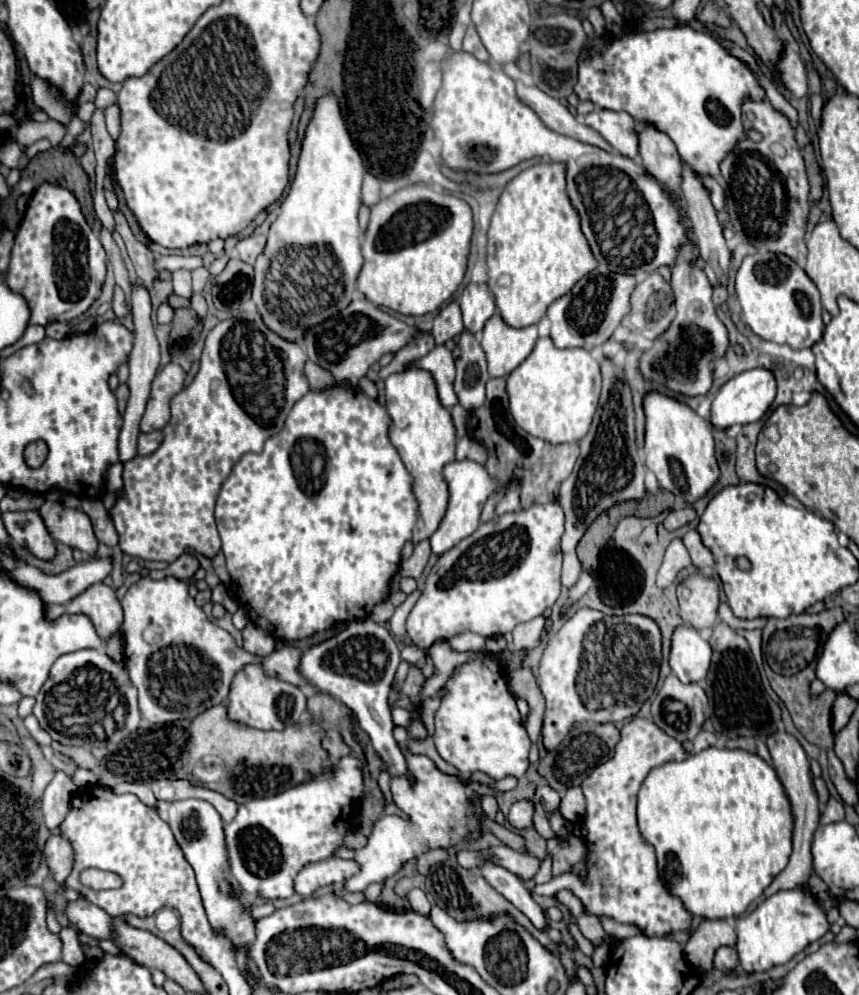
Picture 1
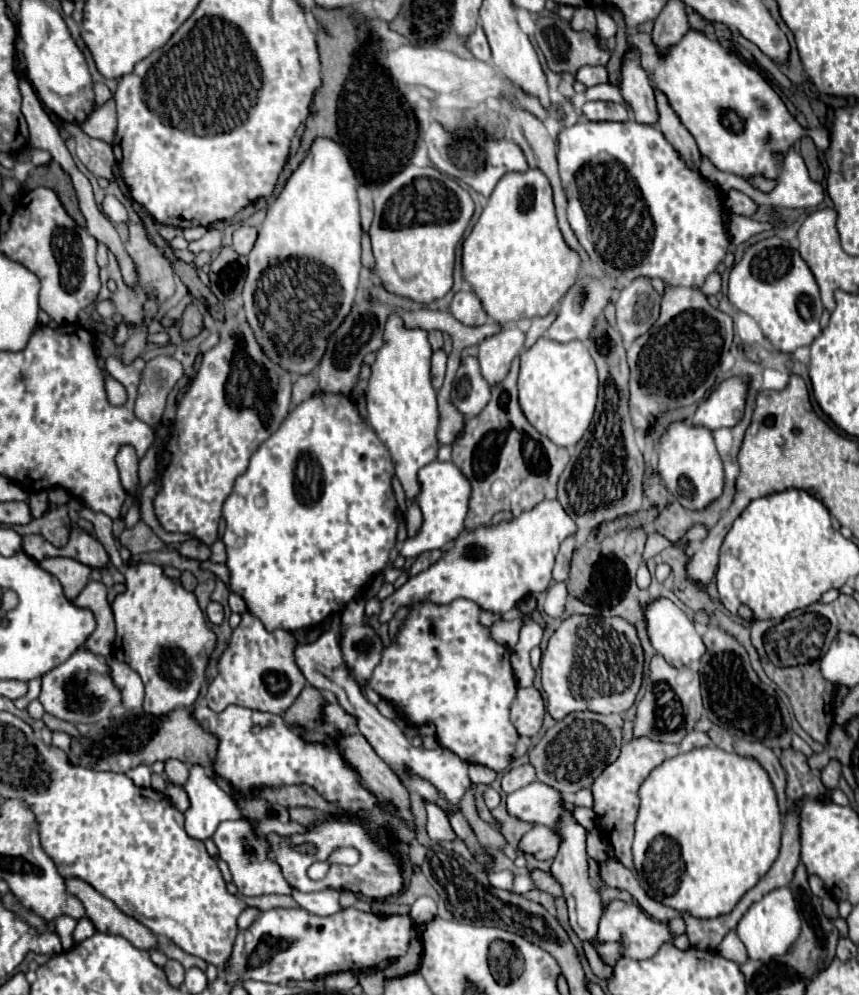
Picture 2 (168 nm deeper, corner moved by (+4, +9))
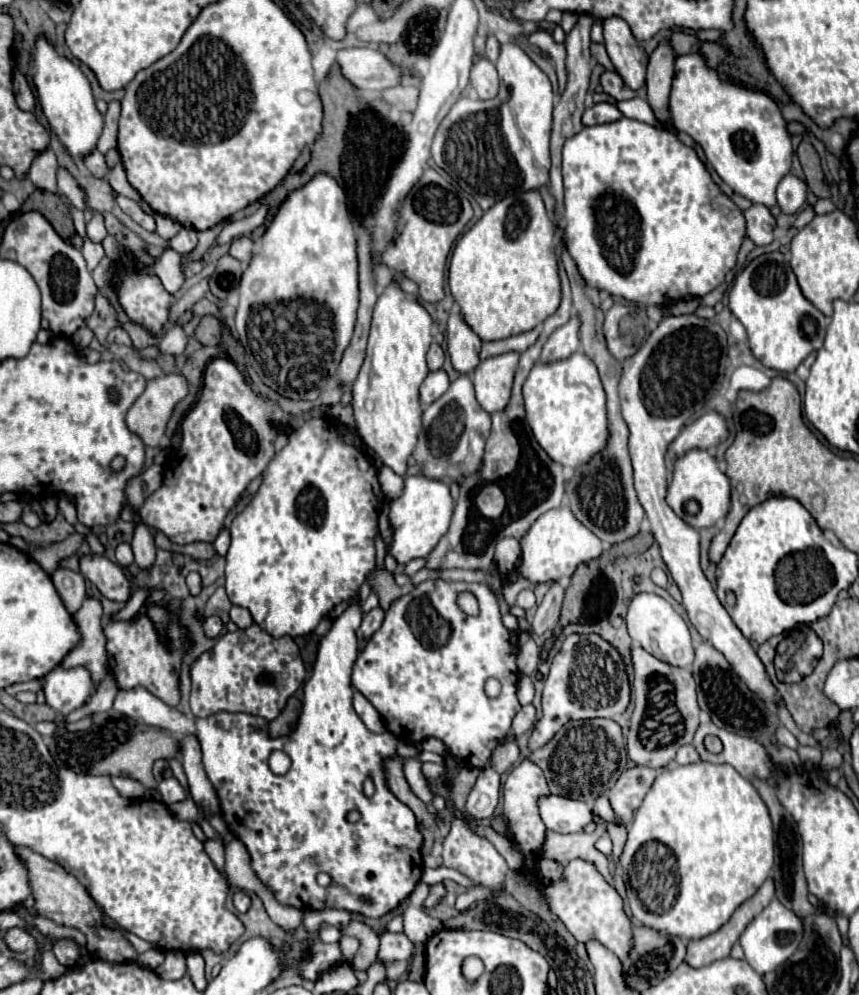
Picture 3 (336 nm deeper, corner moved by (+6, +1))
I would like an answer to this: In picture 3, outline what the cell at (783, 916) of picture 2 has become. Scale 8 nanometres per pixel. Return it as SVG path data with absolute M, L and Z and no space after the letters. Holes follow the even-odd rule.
M777 898L771 900L771 904L767 908L763 908L763 912L759 916L753 918L753 922L745 928L745 932L741 934L739 944L745 950L745 960L753 966L755 972L759 974L767 974L771 970L775 970L777 966L781 966L801 944L803 940L803 920L789 908L785 908Z

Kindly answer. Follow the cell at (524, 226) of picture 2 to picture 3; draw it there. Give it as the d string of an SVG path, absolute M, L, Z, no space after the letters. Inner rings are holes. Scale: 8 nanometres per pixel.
M535 190L521 196L503 198L503 202L497 202L491 210L487 210L483 218L461 236L451 254L449 290L461 308L463 320L483 342L529 332L559 308L561 284L553 238L555 228L547 216L541 194Z

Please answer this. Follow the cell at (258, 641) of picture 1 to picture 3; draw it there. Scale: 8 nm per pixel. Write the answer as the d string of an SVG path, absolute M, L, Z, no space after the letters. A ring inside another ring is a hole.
M257 624L227 632L217 638L215 646L203 652L189 668L191 674L191 712L211 716L217 712L247 712L273 720L283 710L287 698L303 684L305 666L299 648L291 636L273 638Z

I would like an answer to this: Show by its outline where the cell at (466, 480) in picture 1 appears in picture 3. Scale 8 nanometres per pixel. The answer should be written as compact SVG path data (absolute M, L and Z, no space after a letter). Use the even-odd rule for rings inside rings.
M405 476L403 494L389 502L389 524L393 530L391 556L397 564L407 564L413 558L427 556L439 542L439 538L449 530L453 514L453 498L449 486L439 480L429 480L423 476Z

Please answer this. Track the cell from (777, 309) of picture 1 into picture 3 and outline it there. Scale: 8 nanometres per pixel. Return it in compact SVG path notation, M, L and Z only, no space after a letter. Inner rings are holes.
M771 252L755 258L749 262L741 274L737 274L735 284L729 292L729 308L731 312L741 320L741 324L747 330L749 346L753 356L767 368L773 368L777 372L795 372L797 366L813 352L823 346L825 330L827 330L827 318L801 294L797 278L787 262L787 258L781 252Z

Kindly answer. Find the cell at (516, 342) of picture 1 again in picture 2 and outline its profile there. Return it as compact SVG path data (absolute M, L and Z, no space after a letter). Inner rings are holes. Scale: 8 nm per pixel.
M501 326L499 332L487 336L479 344L481 374L489 384L501 382L509 372L513 358L523 350L525 332L517 326Z

